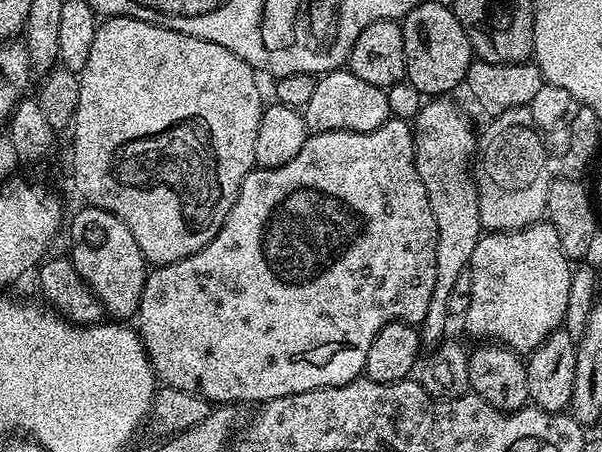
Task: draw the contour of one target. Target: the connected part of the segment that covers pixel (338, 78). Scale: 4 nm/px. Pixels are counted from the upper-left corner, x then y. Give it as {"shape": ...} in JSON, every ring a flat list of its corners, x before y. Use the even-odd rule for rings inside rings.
{"shape":[[346,67,335,69,333,73,323,74,317,80,310,103,306,103,302,110,306,127,312,133,326,131,354,131,365,133,382,127,393,116,387,92,374,83,366,83,366,79,358,79]]}

